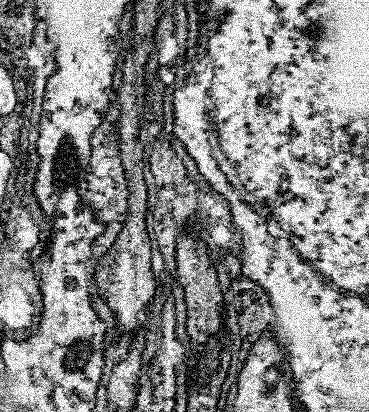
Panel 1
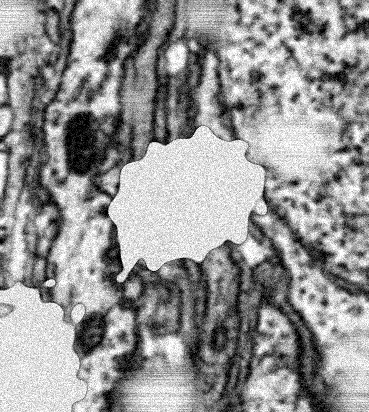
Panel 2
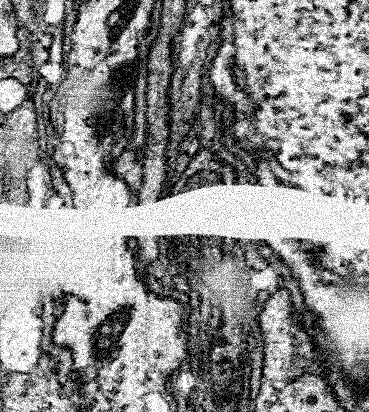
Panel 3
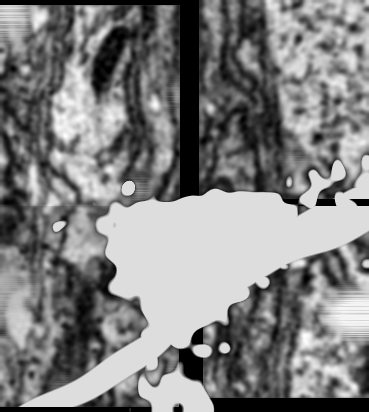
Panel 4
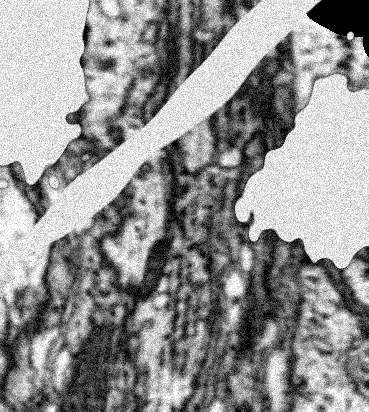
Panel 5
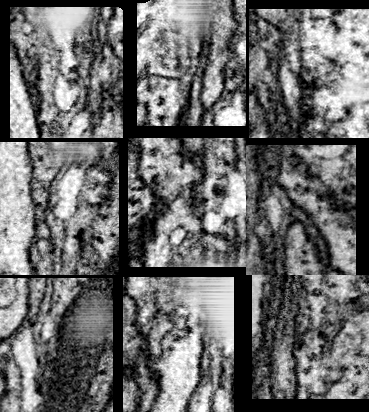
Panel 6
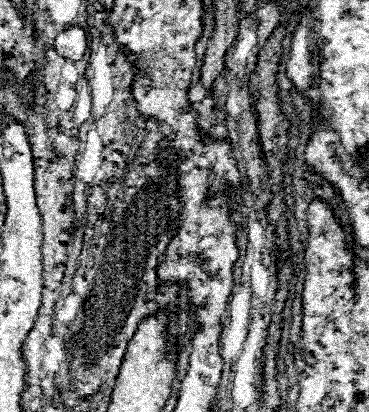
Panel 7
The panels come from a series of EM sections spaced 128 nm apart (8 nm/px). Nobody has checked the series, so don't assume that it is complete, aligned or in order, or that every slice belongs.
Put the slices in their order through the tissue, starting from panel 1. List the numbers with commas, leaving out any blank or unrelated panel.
1, 2, 3, 4, 5, 6, 7

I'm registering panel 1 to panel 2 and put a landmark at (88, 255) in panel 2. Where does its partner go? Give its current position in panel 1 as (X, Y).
(91, 258)

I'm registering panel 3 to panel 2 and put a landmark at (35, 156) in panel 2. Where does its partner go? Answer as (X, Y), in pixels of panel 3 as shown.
(37, 141)

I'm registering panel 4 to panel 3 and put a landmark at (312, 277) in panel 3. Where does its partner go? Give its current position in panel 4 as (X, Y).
(339, 267)

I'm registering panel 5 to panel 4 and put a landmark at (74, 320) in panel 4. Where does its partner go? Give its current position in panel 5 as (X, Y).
(91, 350)

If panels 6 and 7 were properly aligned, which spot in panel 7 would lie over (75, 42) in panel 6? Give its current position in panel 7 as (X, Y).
(66, 36)

